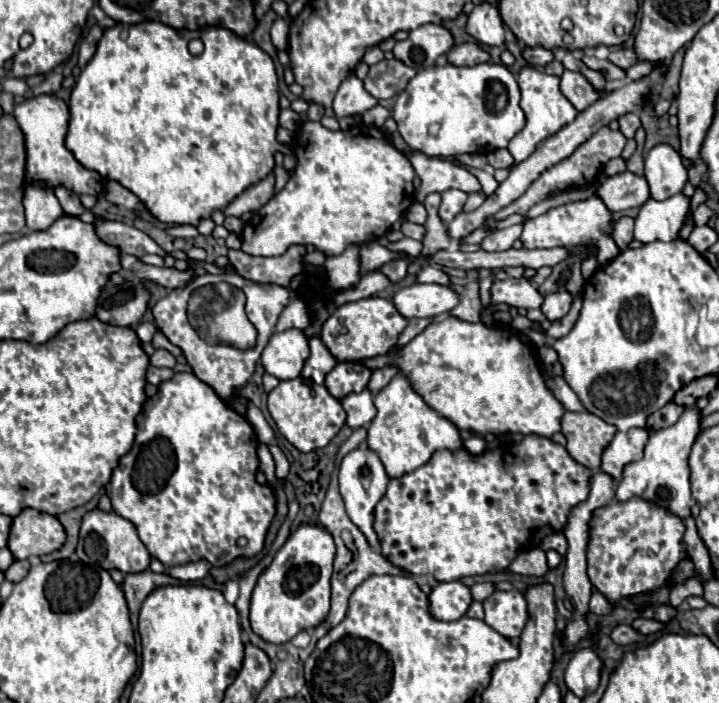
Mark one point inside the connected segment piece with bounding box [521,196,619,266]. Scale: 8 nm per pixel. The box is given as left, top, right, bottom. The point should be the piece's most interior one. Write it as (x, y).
(588, 221)

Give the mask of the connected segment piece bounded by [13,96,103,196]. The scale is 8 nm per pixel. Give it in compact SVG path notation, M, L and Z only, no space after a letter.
M37 96L25 100L15 106L13 112L25 134L27 148L27 182L45 180L49 186L63 186L75 194L93 194L99 196L103 192L103 180L97 172L83 168L75 156L65 148L67 124L69 124L69 108L57 96Z

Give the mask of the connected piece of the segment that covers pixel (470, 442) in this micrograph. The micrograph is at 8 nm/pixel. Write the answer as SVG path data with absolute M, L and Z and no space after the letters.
M471 436L465 440L465 446L467 450L473 454L473 456L479 456L481 452L485 452L485 440L481 436Z

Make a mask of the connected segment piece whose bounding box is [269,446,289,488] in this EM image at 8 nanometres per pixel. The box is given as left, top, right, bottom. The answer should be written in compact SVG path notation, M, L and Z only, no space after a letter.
M269 446L273 458L275 458L275 464L277 464L277 470L275 470L275 478L277 478L277 486L283 488L285 486L285 478L289 474L289 460L287 456L279 450L279 446Z

